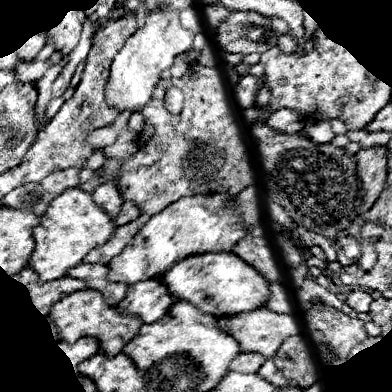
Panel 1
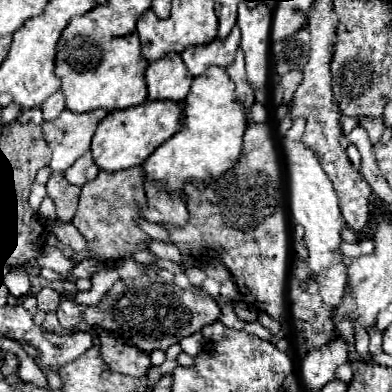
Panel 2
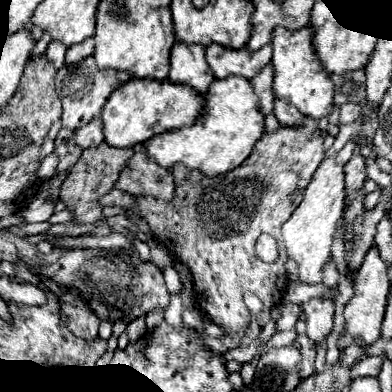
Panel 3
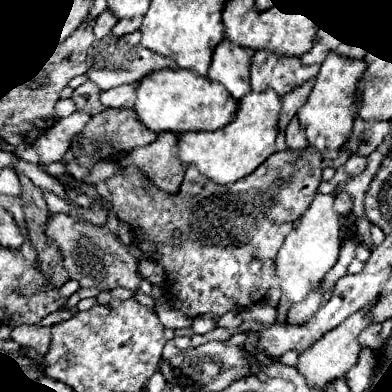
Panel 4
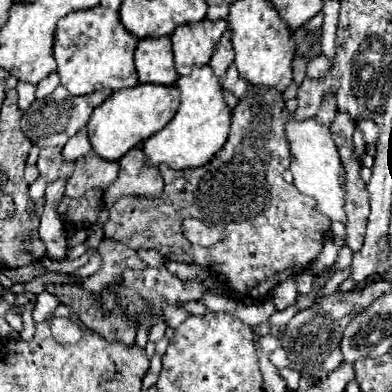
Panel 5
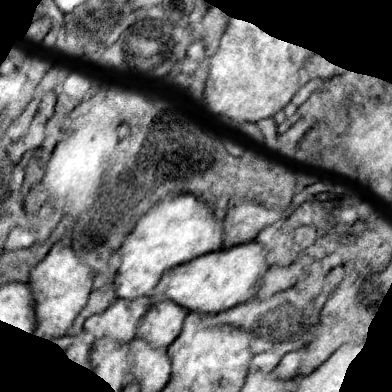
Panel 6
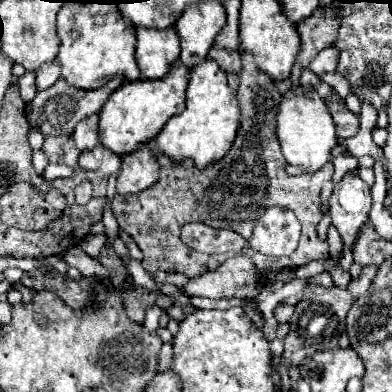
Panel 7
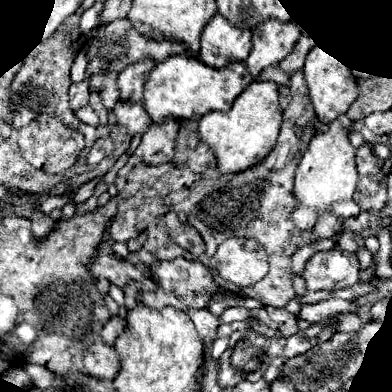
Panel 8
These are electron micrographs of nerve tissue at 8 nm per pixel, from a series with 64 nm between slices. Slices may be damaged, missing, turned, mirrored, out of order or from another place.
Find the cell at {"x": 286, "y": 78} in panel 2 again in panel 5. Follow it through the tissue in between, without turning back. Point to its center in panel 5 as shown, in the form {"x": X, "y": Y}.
{"x": 320, "y": 67}

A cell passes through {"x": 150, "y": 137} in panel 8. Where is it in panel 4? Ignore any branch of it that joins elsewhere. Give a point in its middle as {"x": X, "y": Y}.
{"x": 160, "y": 164}

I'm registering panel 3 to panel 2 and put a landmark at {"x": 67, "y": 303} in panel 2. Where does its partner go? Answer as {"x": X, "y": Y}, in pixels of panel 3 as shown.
{"x": 21, "y": 259}

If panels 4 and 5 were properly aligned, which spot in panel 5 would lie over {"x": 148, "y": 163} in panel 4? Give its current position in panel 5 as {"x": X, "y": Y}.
{"x": 127, "y": 191}

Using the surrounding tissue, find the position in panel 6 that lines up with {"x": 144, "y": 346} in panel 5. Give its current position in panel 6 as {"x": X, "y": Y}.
{"x": 307, "y": 114}

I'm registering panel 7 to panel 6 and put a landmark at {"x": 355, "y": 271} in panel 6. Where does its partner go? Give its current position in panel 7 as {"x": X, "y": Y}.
{"x": 21, "y": 186}

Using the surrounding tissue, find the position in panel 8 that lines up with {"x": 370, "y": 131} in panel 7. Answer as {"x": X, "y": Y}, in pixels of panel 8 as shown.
{"x": 386, "y": 212}

